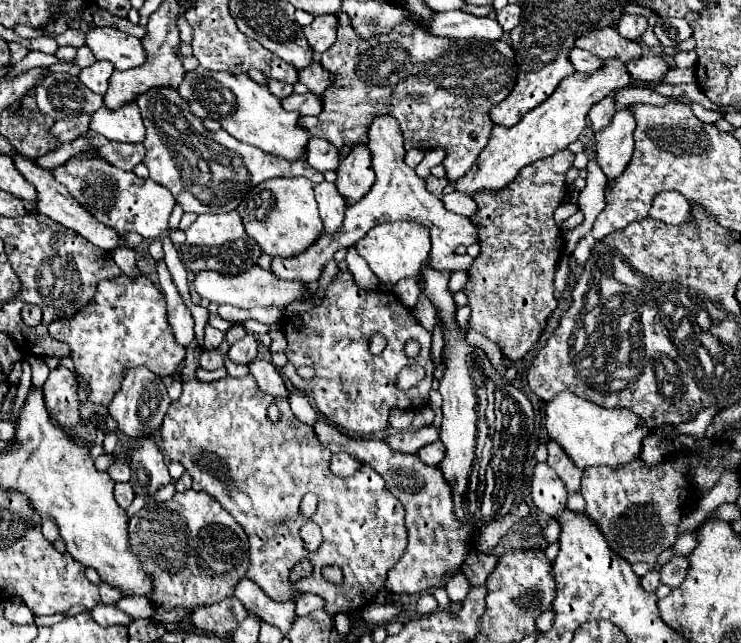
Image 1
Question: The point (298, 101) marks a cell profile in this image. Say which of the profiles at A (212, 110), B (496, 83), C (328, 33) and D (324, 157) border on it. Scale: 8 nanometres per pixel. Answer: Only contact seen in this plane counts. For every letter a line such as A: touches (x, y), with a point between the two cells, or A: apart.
A: touches (289, 110)
B: touches (319, 112)
C: apart
D: apart

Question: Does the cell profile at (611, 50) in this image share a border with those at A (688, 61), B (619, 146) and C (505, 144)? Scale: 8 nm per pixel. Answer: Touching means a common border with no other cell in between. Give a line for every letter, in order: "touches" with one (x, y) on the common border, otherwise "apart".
A: apart
B: apart
C: touches (615, 58)

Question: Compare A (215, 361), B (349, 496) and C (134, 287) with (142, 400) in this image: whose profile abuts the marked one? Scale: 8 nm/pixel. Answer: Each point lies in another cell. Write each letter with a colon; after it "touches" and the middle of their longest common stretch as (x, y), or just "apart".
A: apart
B: touches (164, 417)
C: touches (123, 376)

